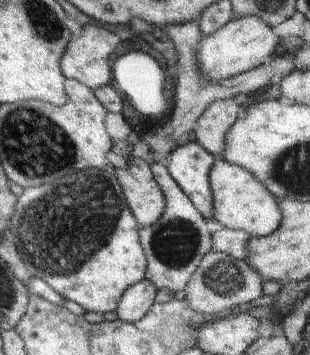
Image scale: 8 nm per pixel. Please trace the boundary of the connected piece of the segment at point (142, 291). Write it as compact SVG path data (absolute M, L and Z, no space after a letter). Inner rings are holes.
M145 279L128 287L112 317L127 323L139 322L155 303L156 292L155 284Z

